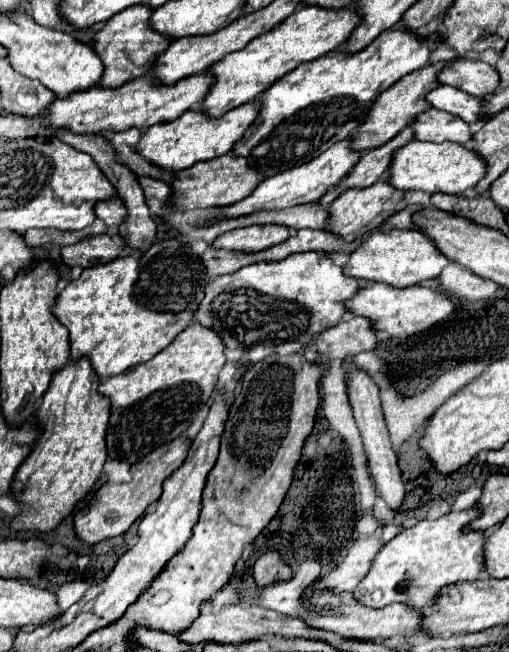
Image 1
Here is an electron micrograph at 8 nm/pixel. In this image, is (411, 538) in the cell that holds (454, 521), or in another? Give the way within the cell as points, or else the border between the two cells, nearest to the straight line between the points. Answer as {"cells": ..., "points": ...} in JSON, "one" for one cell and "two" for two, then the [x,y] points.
{"cells":"one","points":[[434,532]]}

